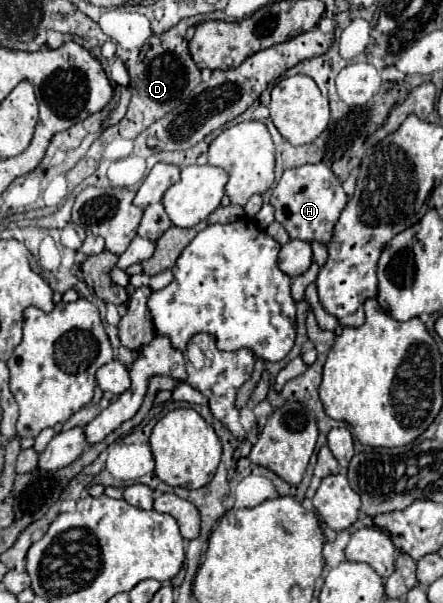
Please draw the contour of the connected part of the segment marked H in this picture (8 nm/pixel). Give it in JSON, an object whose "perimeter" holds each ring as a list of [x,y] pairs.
{"perimeter":[[[305,164],[285,170],[271,194],[275,220],[285,226],[291,238],[299,238],[305,242],[319,240],[323,244],[329,244],[333,236],[333,226],[339,220],[339,214],[345,208],[347,200],[349,198],[341,188],[339,178],[325,164]]]}

